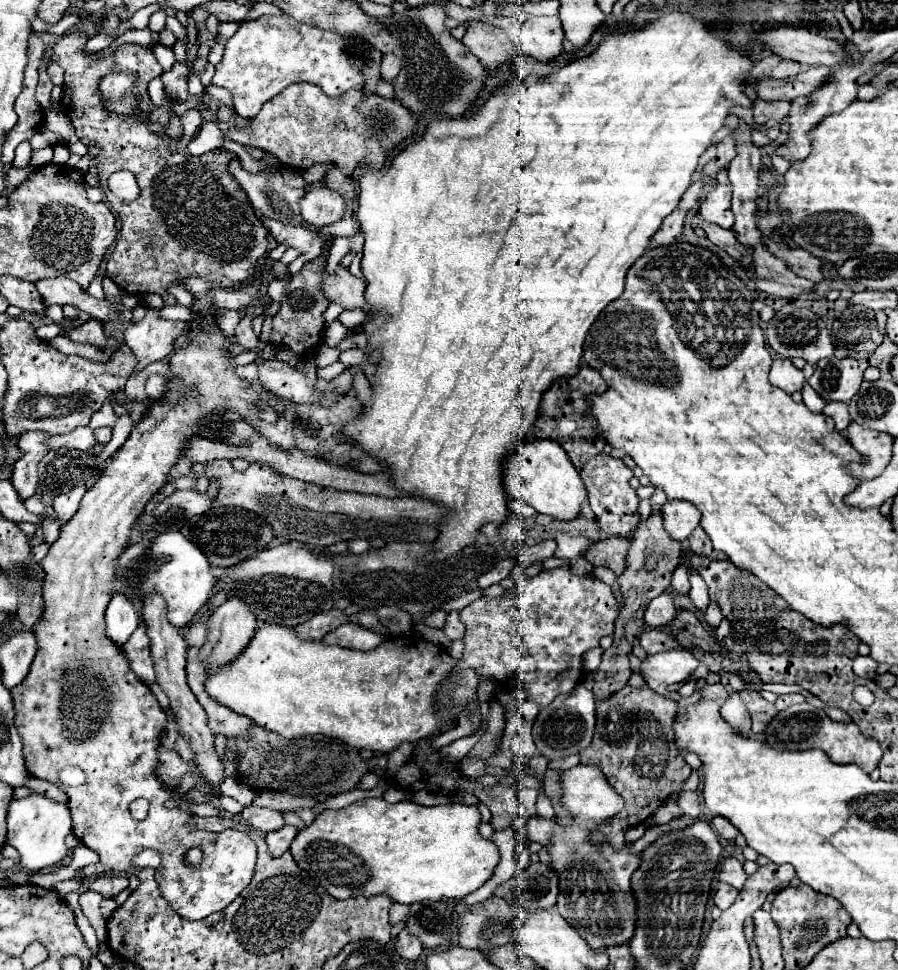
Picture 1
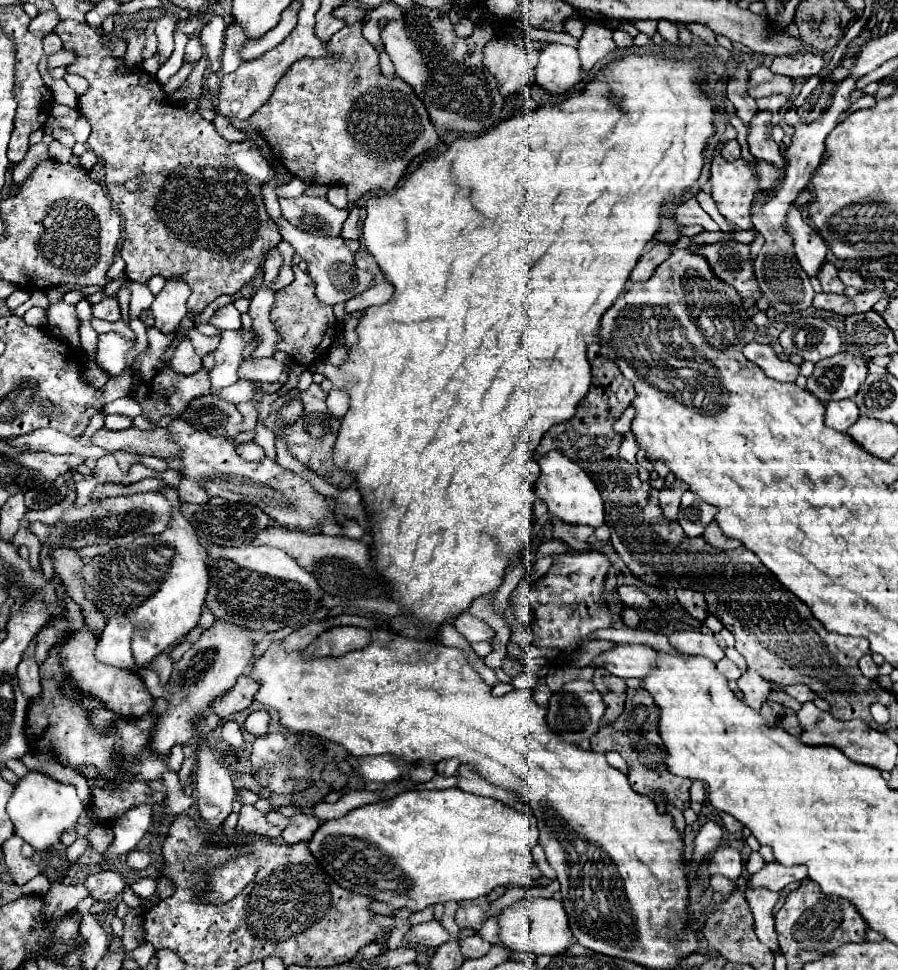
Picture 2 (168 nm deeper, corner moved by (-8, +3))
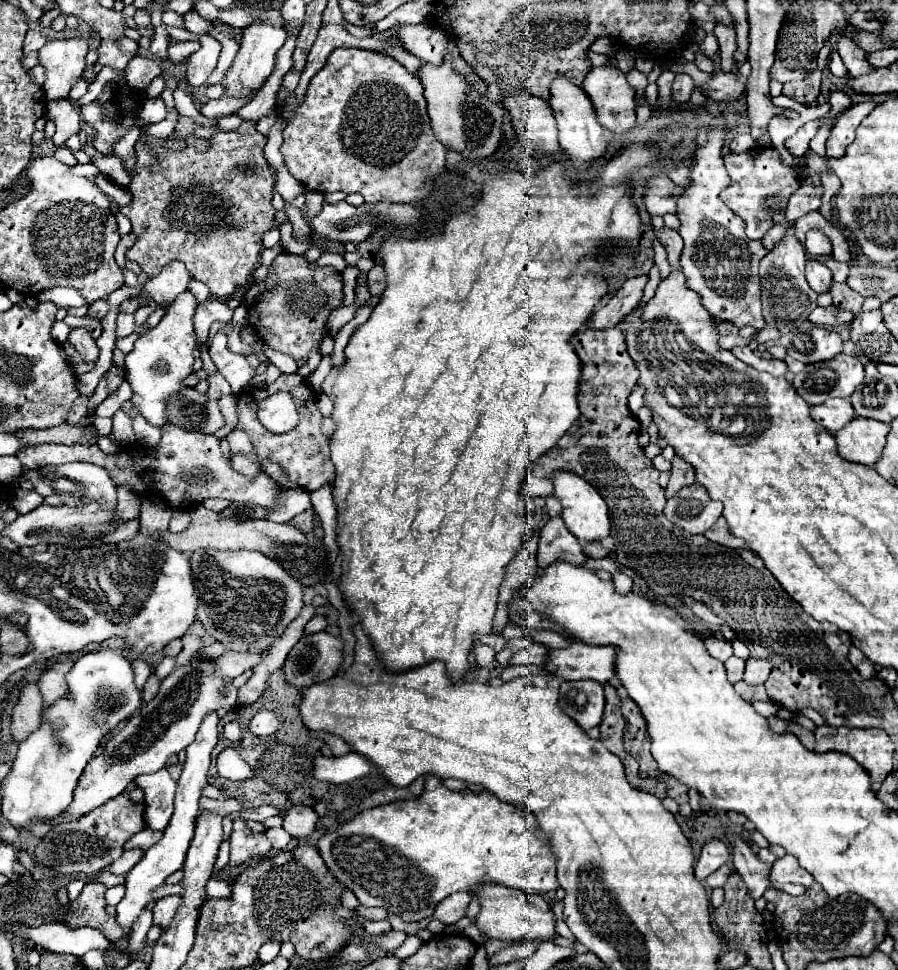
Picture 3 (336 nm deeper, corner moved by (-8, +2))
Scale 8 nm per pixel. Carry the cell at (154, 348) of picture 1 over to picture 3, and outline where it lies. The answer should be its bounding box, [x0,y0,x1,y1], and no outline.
[145,262,189,304]

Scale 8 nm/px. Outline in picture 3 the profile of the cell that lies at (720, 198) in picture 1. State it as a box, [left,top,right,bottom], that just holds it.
[721,148,801,240]

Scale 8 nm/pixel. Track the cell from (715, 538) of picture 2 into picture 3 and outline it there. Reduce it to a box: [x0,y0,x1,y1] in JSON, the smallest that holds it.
[705,518,745,548]

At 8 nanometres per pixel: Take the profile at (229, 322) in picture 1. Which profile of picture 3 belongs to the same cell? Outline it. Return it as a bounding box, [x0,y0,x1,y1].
[193,298,233,344]

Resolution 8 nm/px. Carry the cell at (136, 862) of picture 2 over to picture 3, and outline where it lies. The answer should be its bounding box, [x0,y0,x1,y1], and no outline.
[107,848,145,876]

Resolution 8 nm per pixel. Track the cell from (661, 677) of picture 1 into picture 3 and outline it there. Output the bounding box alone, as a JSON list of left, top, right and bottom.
[545,642,615,682]

